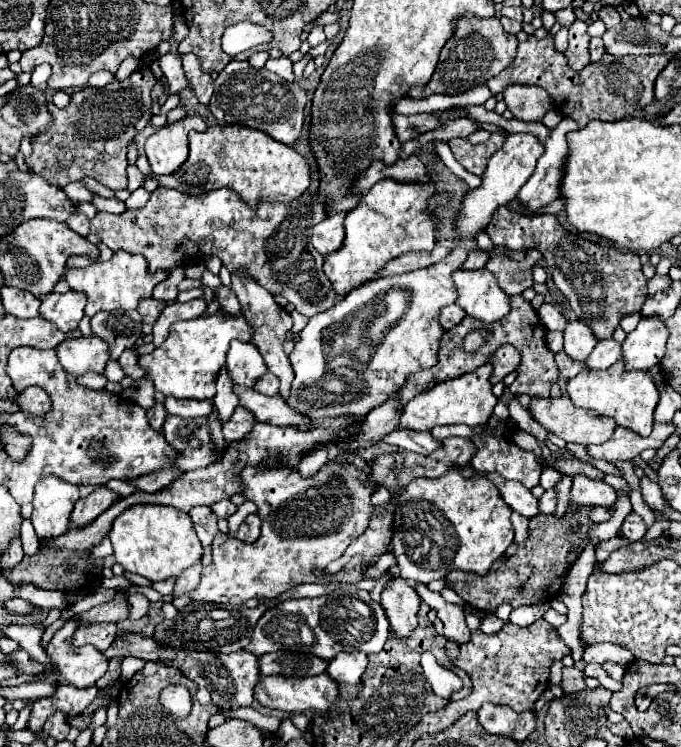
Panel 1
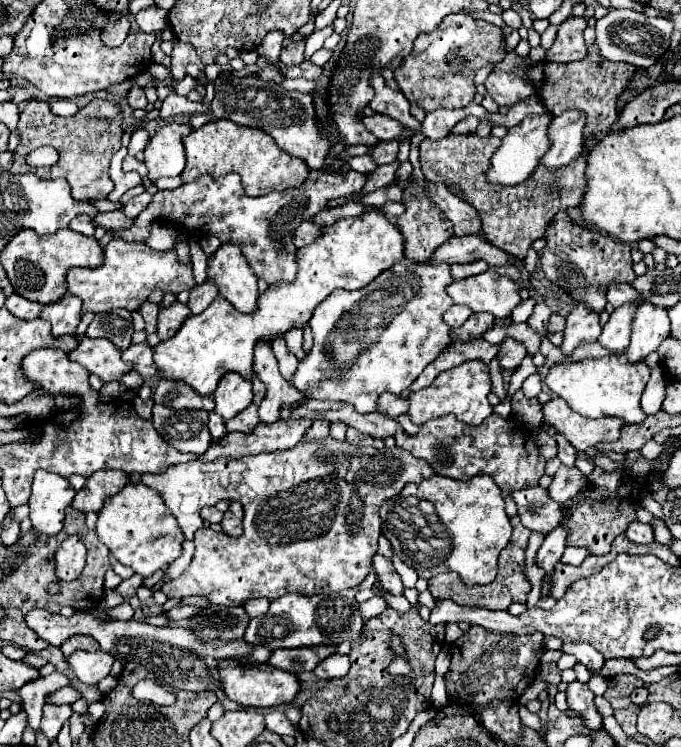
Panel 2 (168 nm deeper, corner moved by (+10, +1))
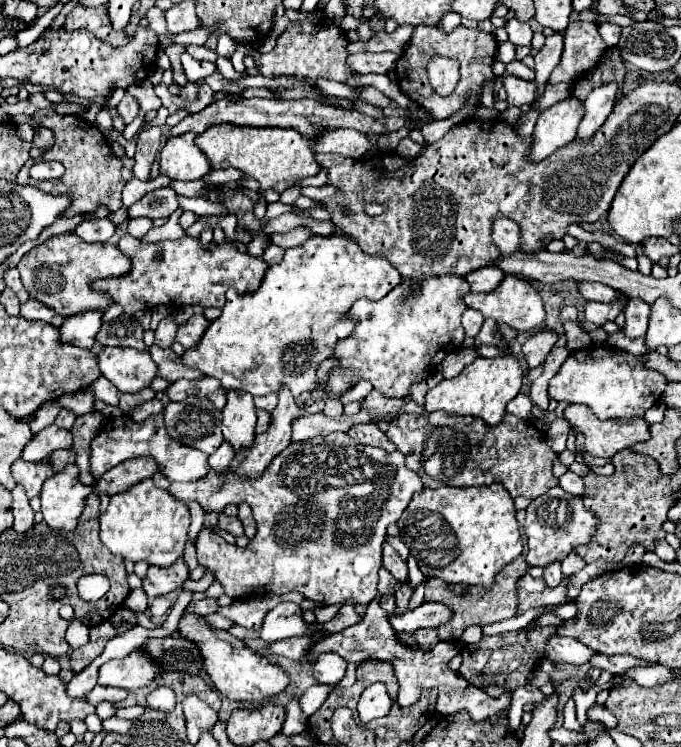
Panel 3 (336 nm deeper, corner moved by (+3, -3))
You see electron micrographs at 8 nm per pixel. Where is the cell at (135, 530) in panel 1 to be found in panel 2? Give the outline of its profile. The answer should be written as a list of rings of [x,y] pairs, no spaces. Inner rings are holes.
[[[129,483],[123,491],[105,499],[95,531],[99,541],[119,563],[131,567],[143,577],[151,577],[157,569],[173,563],[181,555],[183,533],[175,515],[165,507],[163,499],[143,483]]]

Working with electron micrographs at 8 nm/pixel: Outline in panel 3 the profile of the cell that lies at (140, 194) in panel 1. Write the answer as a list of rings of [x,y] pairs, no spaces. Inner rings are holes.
[[[170,187],[154,189],[148,195],[144,195],[140,201],[136,201],[128,213],[130,217],[148,217],[148,219],[160,219],[170,217],[178,209],[176,193]]]

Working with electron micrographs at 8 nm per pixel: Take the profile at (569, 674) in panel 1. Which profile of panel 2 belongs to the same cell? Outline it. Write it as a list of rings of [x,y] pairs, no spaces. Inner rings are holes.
[[[573,681],[567,687],[569,707],[575,711],[577,717],[583,719],[585,727],[589,727],[593,731],[599,731],[599,729],[603,729],[603,717],[599,715],[597,707],[593,705],[594,697],[595,695],[589,691],[589,687],[579,683],[579,681]]]

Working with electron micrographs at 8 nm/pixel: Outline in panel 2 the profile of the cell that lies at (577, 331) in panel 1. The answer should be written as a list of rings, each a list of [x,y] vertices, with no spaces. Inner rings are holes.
[[[577,305],[569,315],[567,315],[567,327],[565,327],[565,339],[561,343],[563,355],[571,355],[571,351],[577,347],[581,341],[597,341],[601,335],[601,325],[599,325],[599,313],[589,311],[585,305]]]

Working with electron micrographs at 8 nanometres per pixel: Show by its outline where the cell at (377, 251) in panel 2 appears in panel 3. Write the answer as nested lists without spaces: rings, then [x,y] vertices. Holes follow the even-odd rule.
[[[316,235],[300,247],[286,249],[284,259],[278,265],[272,265],[258,291],[238,295],[236,291],[226,291],[226,305],[222,315],[214,319],[204,331],[198,345],[190,347],[182,355],[182,363],[198,369],[204,375],[216,377],[222,389],[240,389],[252,395],[276,393],[280,385],[286,385],[294,397],[304,391],[312,391],[318,385],[316,369],[320,361],[328,359],[336,341],[348,337],[354,329],[352,321],[344,321],[342,315],[352,307],[356,299],[380,299],[384,297],[402,277],[398,269],[380,255],[368,255],[360,245],[348,235]]]

